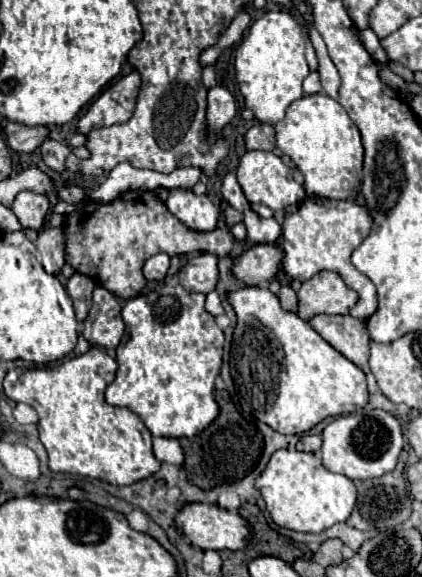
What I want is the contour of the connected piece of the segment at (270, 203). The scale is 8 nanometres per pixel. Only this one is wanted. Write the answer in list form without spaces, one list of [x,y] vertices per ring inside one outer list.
[[[248,150],[238,164],[238,182],[246,194],[246,198],[252,204],[264,204],[272,210],[284,210],[290,204],[298,204],[306,198],[304,186],[298,184],[292,176],[292,168],[284,164],[280,156],[274,152],[262,152],[262,150]]]

